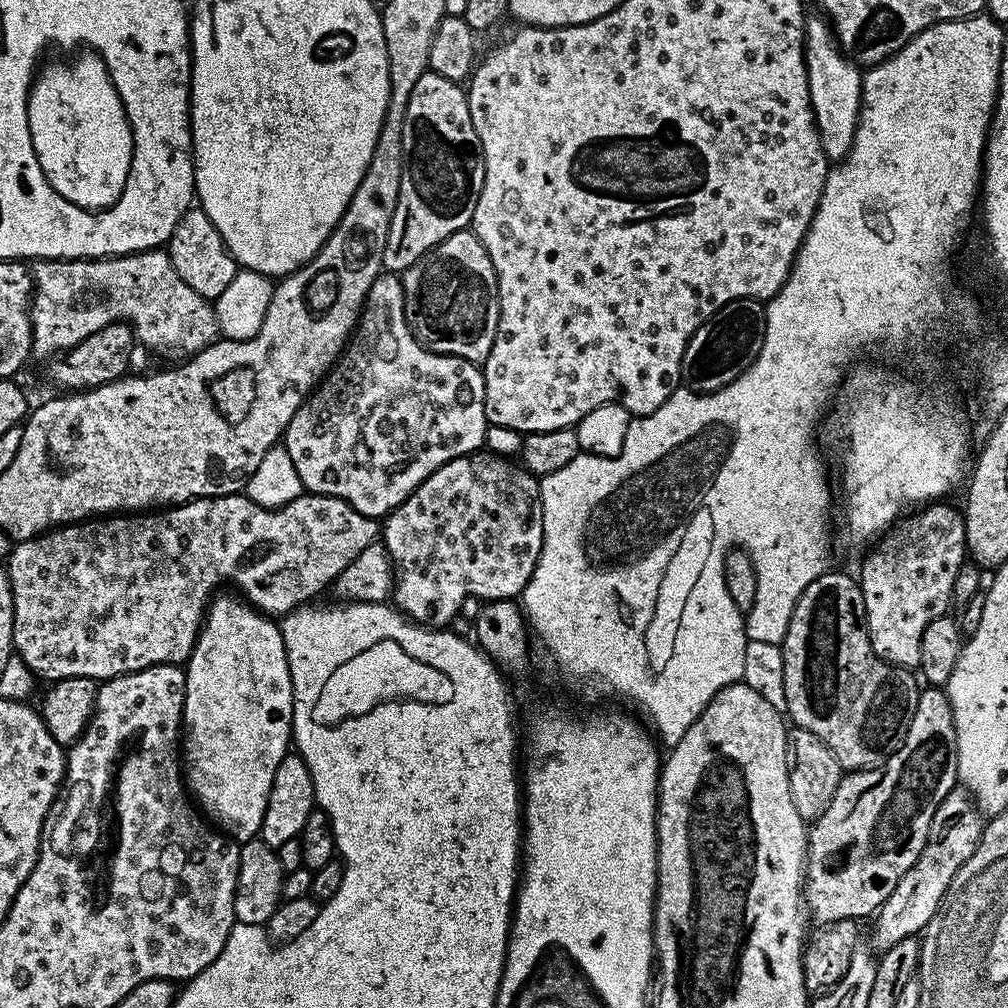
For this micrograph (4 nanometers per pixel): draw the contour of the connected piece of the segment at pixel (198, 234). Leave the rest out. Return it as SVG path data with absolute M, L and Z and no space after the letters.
M189 206L182 214L182 218L174 226L166 245L166 251L174 270L178 270L178 278L194 290L206 301L214 302L234 282L238 271L238 265L226 242L222 242L222 234L210 222L210 218L204 213L203 208L199 206Z

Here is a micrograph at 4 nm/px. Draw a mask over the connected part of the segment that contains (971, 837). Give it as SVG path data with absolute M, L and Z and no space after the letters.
M953 790L940 803L938 810L934 810L930 834L926 838L926 846L922 846L922 854L918 854L918 862L914 862L914 866L902 874L898 886L890 890L890 898L886 898L879 912L875 913L872 944L877 953L890 950L890 946L902 942L902 938L919 937L923 933L924 927L940 908L950 882L954 882L954 874L958 874L958 870L966 866L966 858L974 854L984 826L985 821L960 790Z

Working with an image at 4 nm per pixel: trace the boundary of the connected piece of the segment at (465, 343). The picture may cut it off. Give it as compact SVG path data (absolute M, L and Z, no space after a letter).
M475 232L450 234L450 238L438 242L438 246L409 266L402 279L406 322L417 342L431 352L483 365L494 346L500 299L494 262L490 262L490 254L486 254L486 246L482 246Z

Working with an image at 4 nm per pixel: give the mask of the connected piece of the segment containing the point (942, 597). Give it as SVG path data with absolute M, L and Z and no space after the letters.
M929 502L909 511L903 518L875 541L872 553L864 560L858 571L858 583L864 599L864 622L868 637L878 654L890 664L916 666L920 662L922 630L934 622L934 618L945 615L952 604L954 578L958 578L966 563L966 530L964 513L959 507L951 508L948 502Z

